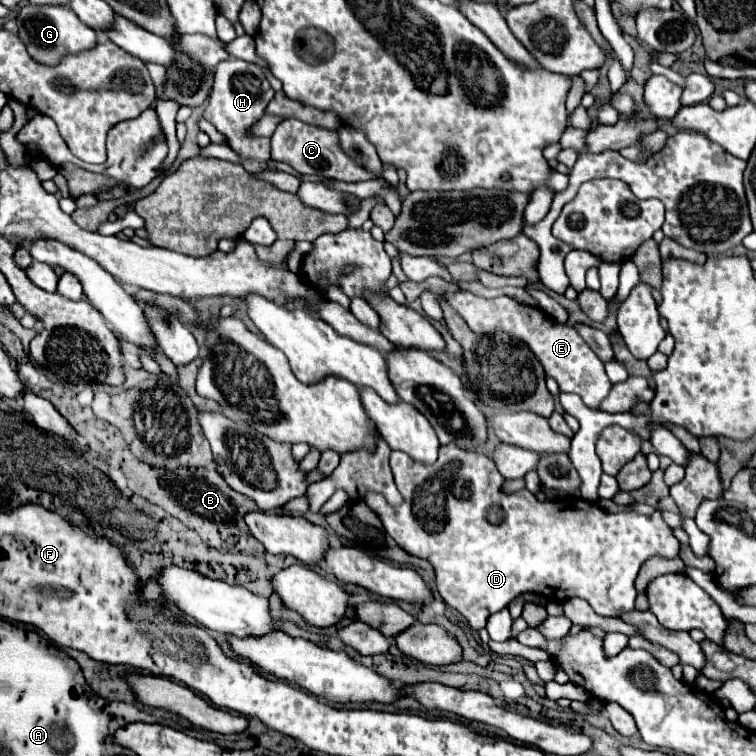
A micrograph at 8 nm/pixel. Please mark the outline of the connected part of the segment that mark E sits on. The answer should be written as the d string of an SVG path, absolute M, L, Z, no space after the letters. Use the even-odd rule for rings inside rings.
M425 290L421 294L421 304L423 304L425 314L433 320L443 318L439 300L445 300L449 306L453 306L455 312L459 316L463 316L463 320L469 324L469 328L479 336L505 332L505 334L511 334L511 338L519 338L535 354L535 358L539 358L545 374L557 380L561 392L579 394L581 400L591 410L599 410L599 404L611 392L613 384L609 382L609 378L605 374L605 364L593 354L593 350L583 342L583 338L575 332L575 328L555 322L555 318L545 314L539 306L519 304L517 300L513 300L509 296L499 296L499 298L489 300L489 298L475 296L467 290L459 290L453 294L439 294L439 292Z

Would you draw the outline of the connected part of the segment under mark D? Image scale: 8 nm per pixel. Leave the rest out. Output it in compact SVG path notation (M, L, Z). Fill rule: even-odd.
M447 444L447 446L441 446L439 448L439 458L433 466L423 466L423 464L417 464L413 462L405 452L391 452L391 470L393 470L393 476L395 476L395 484L403 496L403 504L395 510L391 506L387 506L385 498L379 496L379 494L367 494L365 500L367 500L367 506L371 510L377 512L377 516L381 518L385 530L389 532L389 536L403 548L407 550L409 554L417 556L417 558L425 558L433 564L435 568L435 580L437 580L437 590L441 594L441 598L451 606L455 608L459 614L463 614L467 620L469 620L469 626L473 630L479 630L485 626L487 618L493 614L493 612L499 612L501 608L505 608L517 594L521 592L539 592L543 594L545 598L549 600L555 600L555 602L561 602L561 600L569 600L569 598L583 598L591 604L591 608L601 614L601 616L617 616L619 610L635 610L635 576L641 568L641 564L651 558L651 556L661 556L661 558L675 558L679 554L679 540L675 538L673 530L667 526L667 522L663 520L663 514L661 510L655 510L651 516L641 516L641 514L629 514L629 512L617 512L617 514L611 514L607 510L601 510L597 504L593 502L587 502L583 498L575 498L575 496L565 496L565 498L559 498L559 500L549 500L549 502L539 502L529 490L519 490L519 492L513 492L513 494L503 494L499 492L499 486L503 482L501 474L497 472L495 468L495 462L491 458L487 458L485 454L477 454L475 450L463 450L455 444Z

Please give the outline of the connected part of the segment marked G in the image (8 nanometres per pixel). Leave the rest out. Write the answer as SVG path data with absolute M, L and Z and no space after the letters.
M27 4L21 8L17 16L17 28L19 38L27 46L27 52L37 62L43 62L45 66L57 66L67 54L79 54L83 50L97 46L97 32L89 26L83 26L79 18L71 12L71 8L63 6L33 6Z

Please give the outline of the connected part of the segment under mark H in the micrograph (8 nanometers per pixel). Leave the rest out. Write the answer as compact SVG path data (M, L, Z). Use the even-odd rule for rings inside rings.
M229 58L229 60L219 62L217 72L215 72L215 82L213 82L213 88L209 94L209 104L207 104L203 116L221 134L227 136L229 146L237 154L245 156L243 166L247 168L247 172L259 172L259 170L269 168L265 164L271 158L269 156L269 150L271 150L269 138L247 138L245 132L251 124L255 124L263 116L263 110L269 104L269 100L273 98L273 94L275 94L275 90L271 88L271 84L267 82L267 78L259 66L243 62L239 58Z

